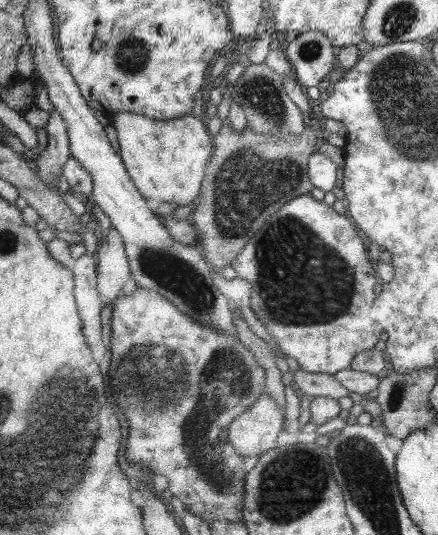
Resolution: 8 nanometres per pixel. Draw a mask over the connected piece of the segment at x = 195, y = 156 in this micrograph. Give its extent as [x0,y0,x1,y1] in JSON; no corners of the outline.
[108,111,211,206]

